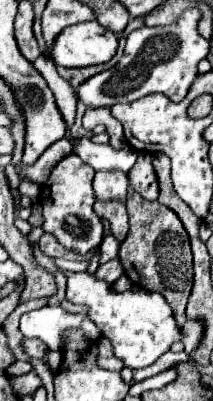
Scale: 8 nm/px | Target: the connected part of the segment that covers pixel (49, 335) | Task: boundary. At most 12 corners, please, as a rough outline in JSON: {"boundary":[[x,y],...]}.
{"boundary":[[60,305],[22,315],[22,333],[62,351],[62,333],[80,327],[88,339],[100,339],[88,315]]}

